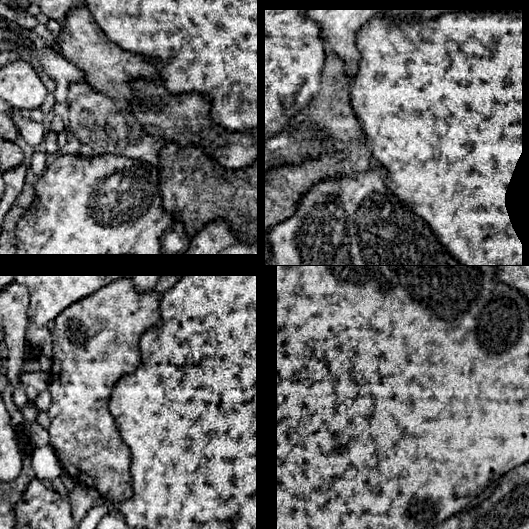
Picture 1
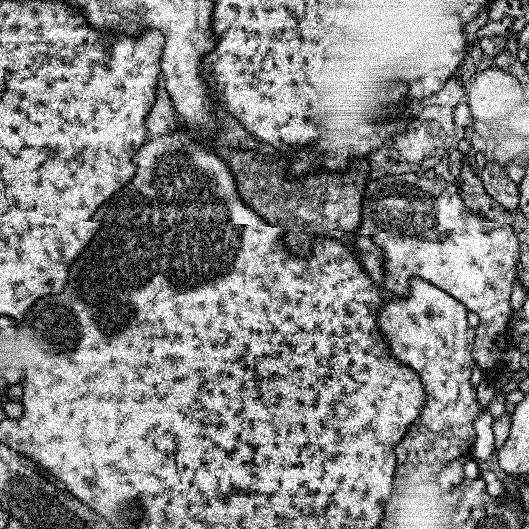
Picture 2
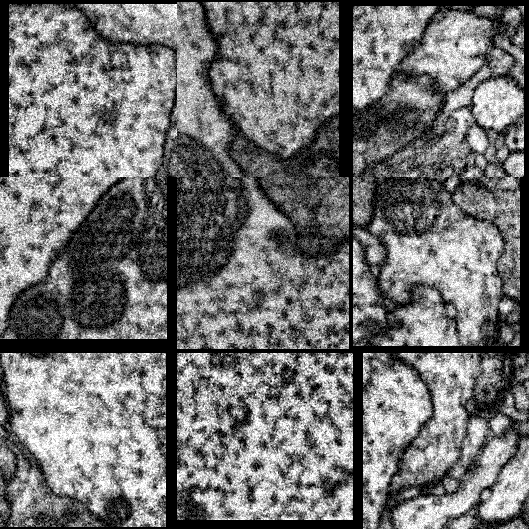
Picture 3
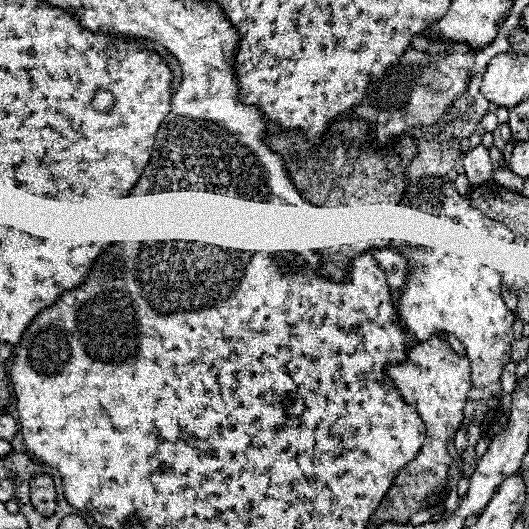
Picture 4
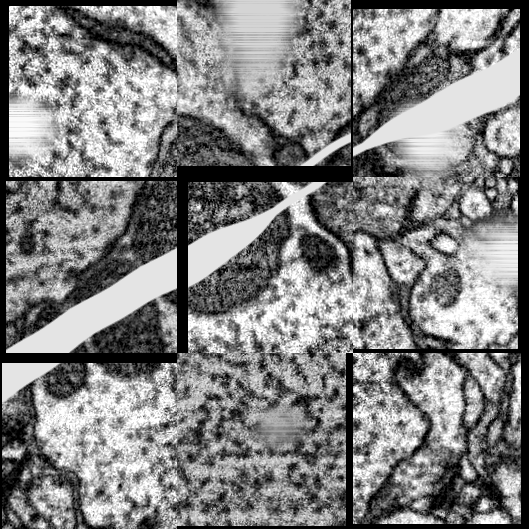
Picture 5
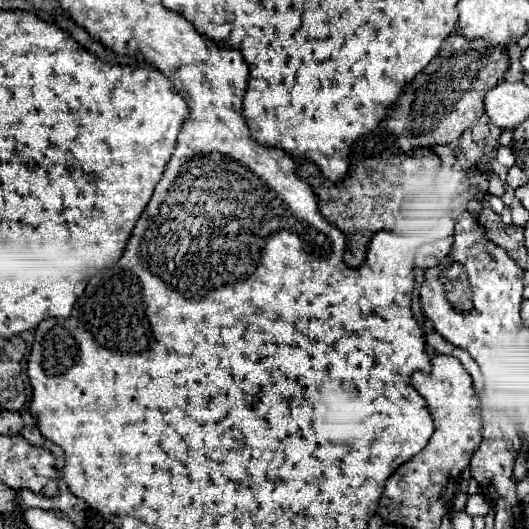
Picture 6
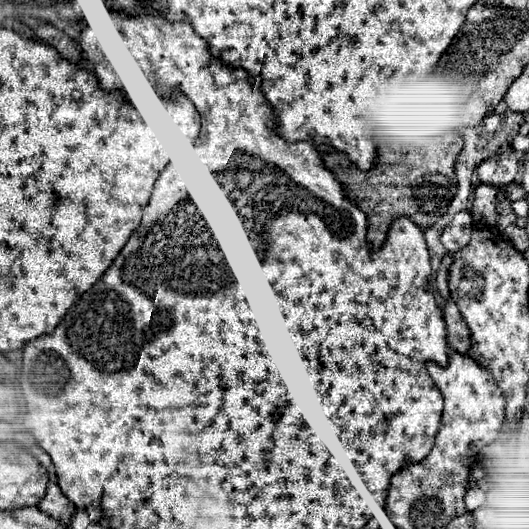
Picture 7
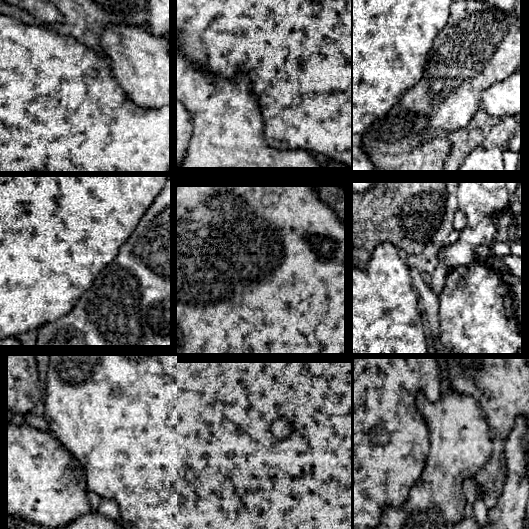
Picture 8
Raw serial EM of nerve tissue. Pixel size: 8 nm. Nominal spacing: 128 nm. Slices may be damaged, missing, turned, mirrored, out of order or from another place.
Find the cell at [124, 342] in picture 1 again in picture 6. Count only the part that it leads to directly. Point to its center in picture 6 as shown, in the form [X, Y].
[421, 493]

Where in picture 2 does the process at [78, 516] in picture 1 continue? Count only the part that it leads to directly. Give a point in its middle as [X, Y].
[453, 474]

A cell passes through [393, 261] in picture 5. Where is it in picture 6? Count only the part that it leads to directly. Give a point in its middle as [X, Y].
[428, 254]

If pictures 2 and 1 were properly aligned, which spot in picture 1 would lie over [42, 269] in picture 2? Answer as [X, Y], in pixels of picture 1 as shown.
[506, 270]

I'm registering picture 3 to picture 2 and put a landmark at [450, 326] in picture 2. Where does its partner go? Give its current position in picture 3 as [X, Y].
[432, 319]

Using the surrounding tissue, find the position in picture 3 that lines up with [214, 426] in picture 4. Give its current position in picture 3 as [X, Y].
[216, 400]

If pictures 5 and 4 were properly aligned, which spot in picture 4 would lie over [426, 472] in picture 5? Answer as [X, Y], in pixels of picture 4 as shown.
[425, 489]

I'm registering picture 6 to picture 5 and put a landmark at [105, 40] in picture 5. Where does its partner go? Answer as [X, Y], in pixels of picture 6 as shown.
[108, 56]

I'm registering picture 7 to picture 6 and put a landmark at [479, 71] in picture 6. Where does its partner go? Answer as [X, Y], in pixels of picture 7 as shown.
[496, 53]

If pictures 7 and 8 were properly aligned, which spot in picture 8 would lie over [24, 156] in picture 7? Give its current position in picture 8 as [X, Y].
[28, 135]

